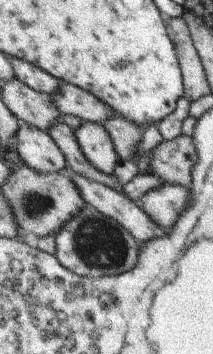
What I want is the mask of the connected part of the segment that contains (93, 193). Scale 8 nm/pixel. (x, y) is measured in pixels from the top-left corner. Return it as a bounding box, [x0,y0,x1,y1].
[70,174,164,244]

